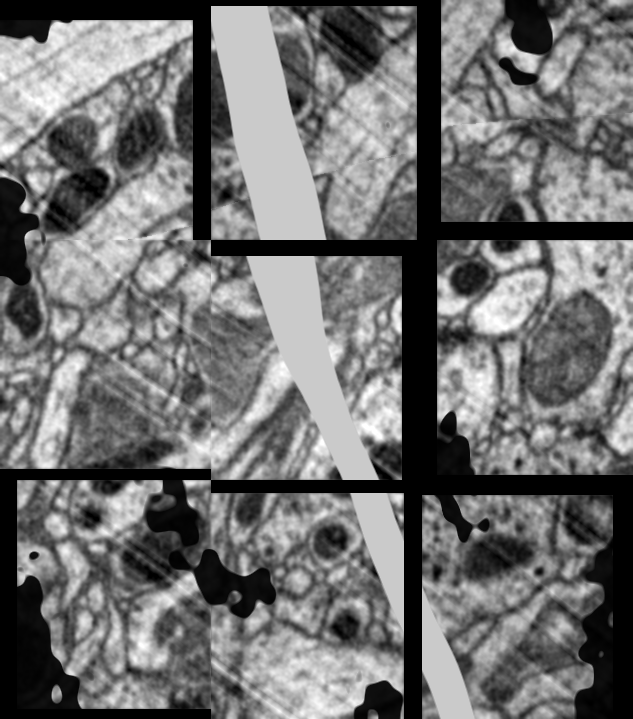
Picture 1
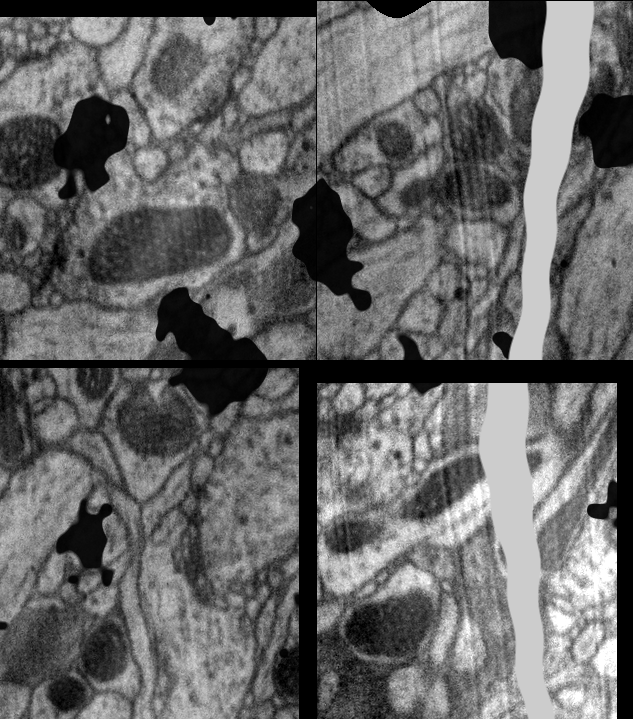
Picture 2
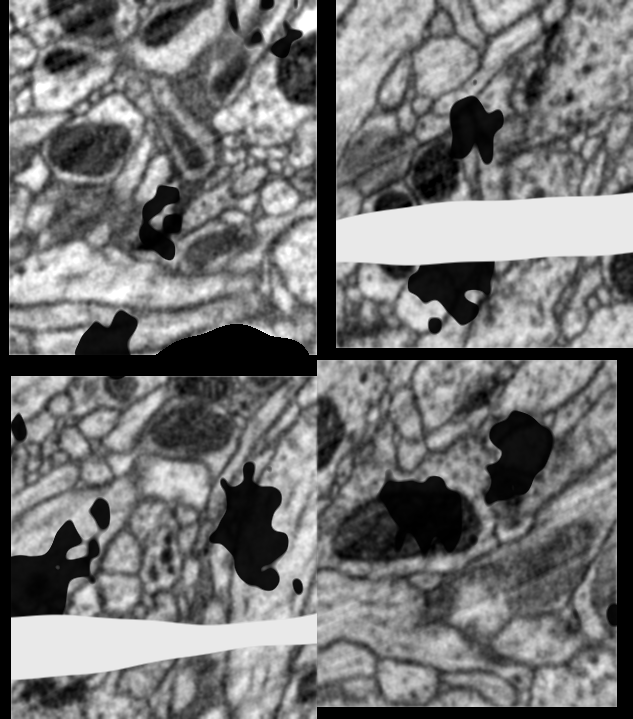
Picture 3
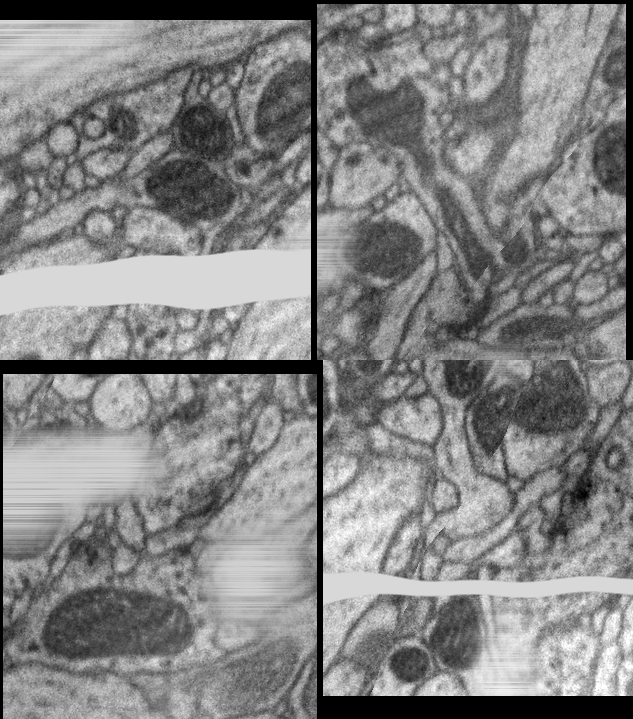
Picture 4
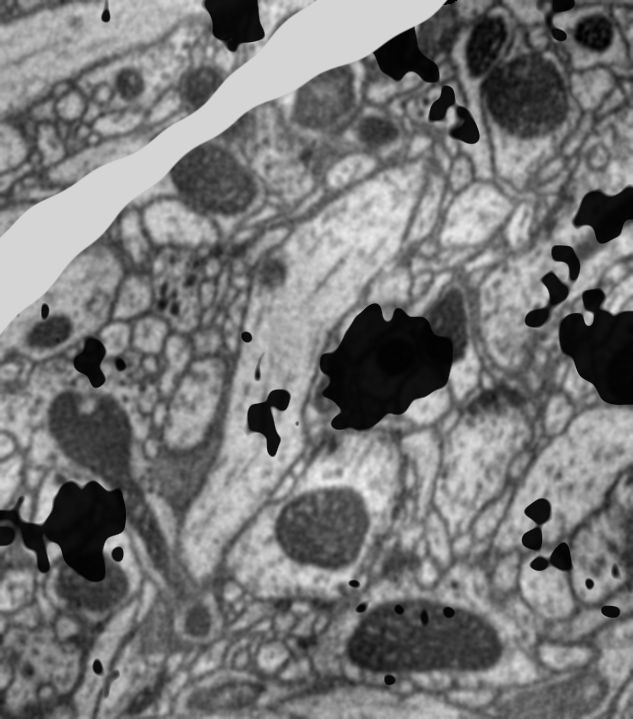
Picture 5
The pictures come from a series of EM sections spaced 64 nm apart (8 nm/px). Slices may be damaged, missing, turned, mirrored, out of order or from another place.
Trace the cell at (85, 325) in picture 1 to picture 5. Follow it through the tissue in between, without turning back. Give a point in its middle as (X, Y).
(150, 332)

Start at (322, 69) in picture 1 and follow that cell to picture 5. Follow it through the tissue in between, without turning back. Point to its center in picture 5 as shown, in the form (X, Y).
(359, 166)

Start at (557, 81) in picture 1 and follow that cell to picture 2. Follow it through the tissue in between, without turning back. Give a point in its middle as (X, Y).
(213, 653)

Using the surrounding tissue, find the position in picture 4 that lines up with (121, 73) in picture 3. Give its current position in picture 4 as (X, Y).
(418, 175)

